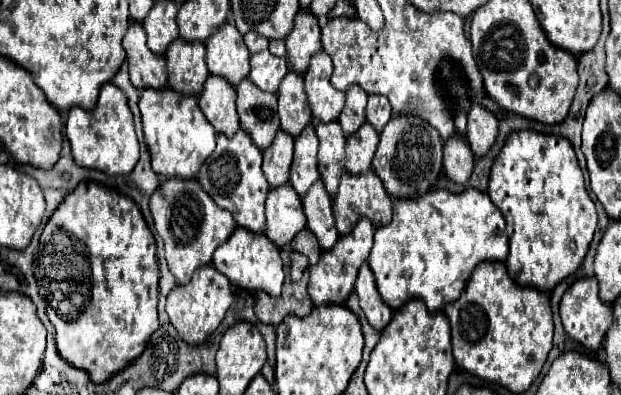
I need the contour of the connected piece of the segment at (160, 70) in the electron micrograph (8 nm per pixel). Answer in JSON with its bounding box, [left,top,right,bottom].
[123,22,167,88]

